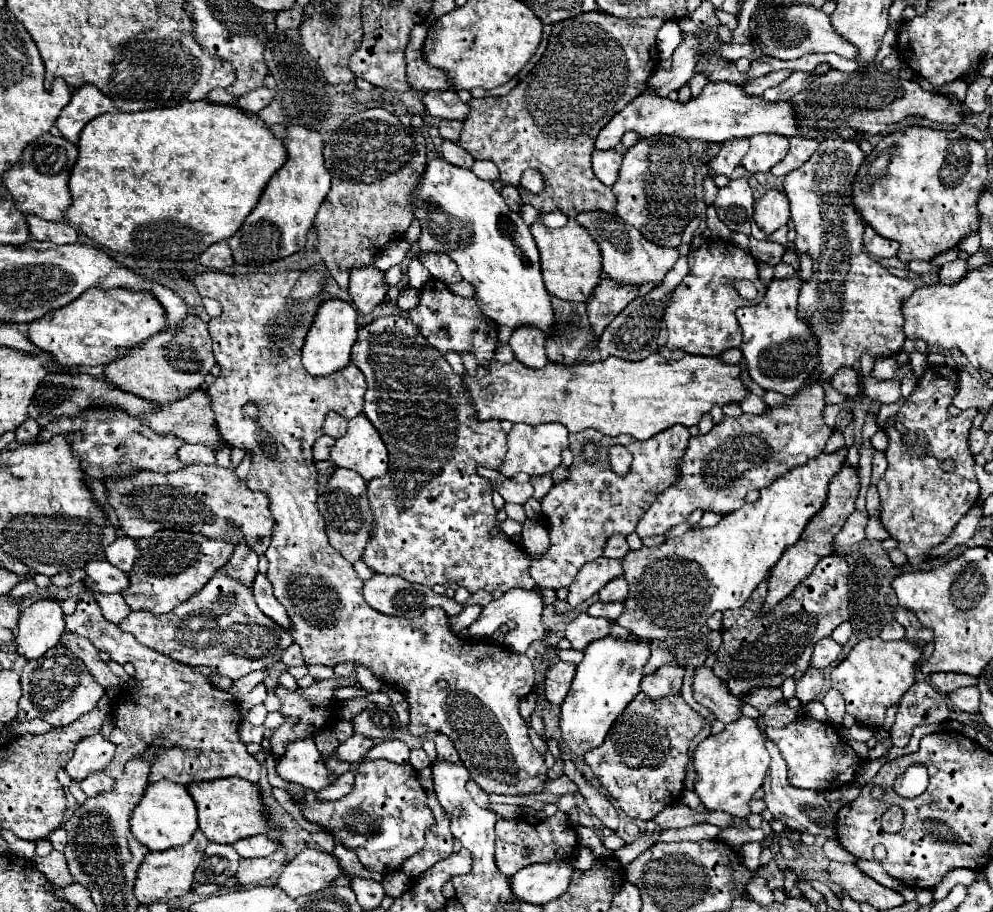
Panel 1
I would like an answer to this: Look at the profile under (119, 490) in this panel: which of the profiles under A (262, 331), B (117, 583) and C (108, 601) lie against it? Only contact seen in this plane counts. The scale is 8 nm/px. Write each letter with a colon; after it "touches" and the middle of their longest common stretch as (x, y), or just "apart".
A: touches (269, 511)
B: apart
C: apart

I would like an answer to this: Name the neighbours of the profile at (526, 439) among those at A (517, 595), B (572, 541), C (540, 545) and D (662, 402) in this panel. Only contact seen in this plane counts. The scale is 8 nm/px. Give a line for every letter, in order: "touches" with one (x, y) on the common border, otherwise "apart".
A: apart
B: touches (568, 441)
C: apart
D: touches (543, 423)

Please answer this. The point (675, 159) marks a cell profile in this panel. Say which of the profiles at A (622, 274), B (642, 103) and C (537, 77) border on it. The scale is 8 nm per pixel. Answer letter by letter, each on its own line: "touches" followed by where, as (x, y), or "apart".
A: touches (642, 234)
B: touches (664, 133)
C: touches (615, 199)

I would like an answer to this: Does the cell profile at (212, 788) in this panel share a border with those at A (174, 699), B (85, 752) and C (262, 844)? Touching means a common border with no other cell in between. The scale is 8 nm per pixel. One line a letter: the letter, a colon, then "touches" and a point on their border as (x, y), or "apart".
A: touches (222, 778)
B: apart
C: touches (248, 836)

